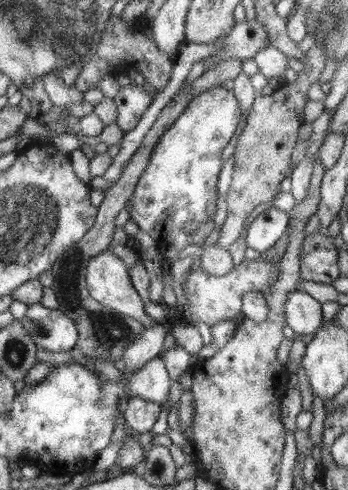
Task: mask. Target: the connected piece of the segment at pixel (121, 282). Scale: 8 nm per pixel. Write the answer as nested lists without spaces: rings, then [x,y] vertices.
[[[111,250],[97,254],[97,256],[93,256],[89,260],[86,269],[86,287],[89,294],[99,304],[102,304],[104,307],[111,307],[113,311],[119,312],[119,314],[137,320],[145,328],[157,326],[160,322],[166,326],[161,319],[152,320],[147,315],[144,309],[145,303],[135,290],[125,264]]]

